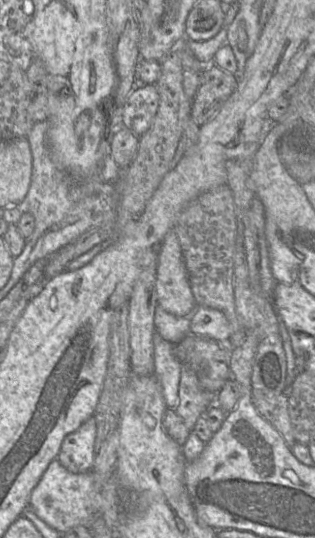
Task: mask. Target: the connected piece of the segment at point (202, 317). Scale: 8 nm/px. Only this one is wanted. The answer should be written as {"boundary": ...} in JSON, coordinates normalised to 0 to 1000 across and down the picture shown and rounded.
{"boundary":[[[625,569],[603,597],[606,619],[689,636],[727,628],[733,608],[717,587],[695,576]]]}

